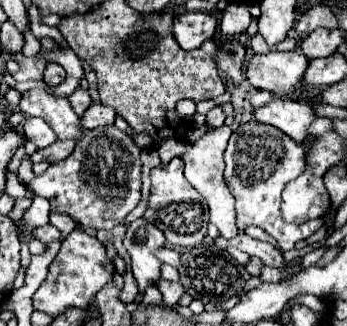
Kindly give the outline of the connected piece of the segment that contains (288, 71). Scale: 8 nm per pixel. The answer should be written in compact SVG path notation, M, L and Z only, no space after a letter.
M300 49L280 53L268 51L262 55L252 55L246 63L246 79L256 89L266 89L274 97L288 97L300 91L302 73L308 67L308 59Z

